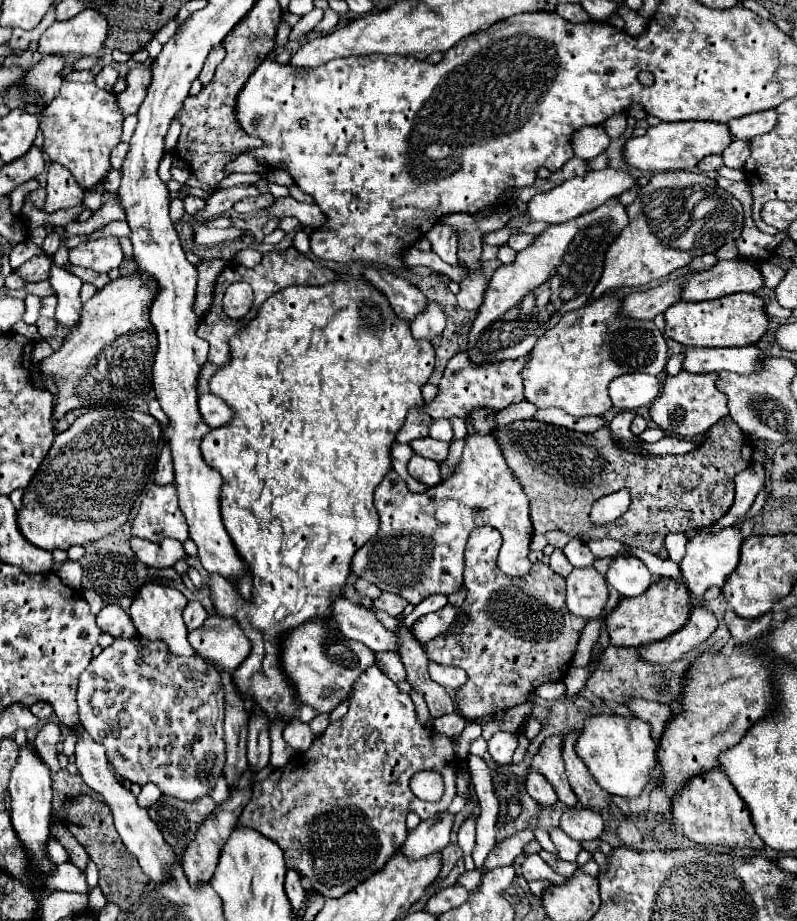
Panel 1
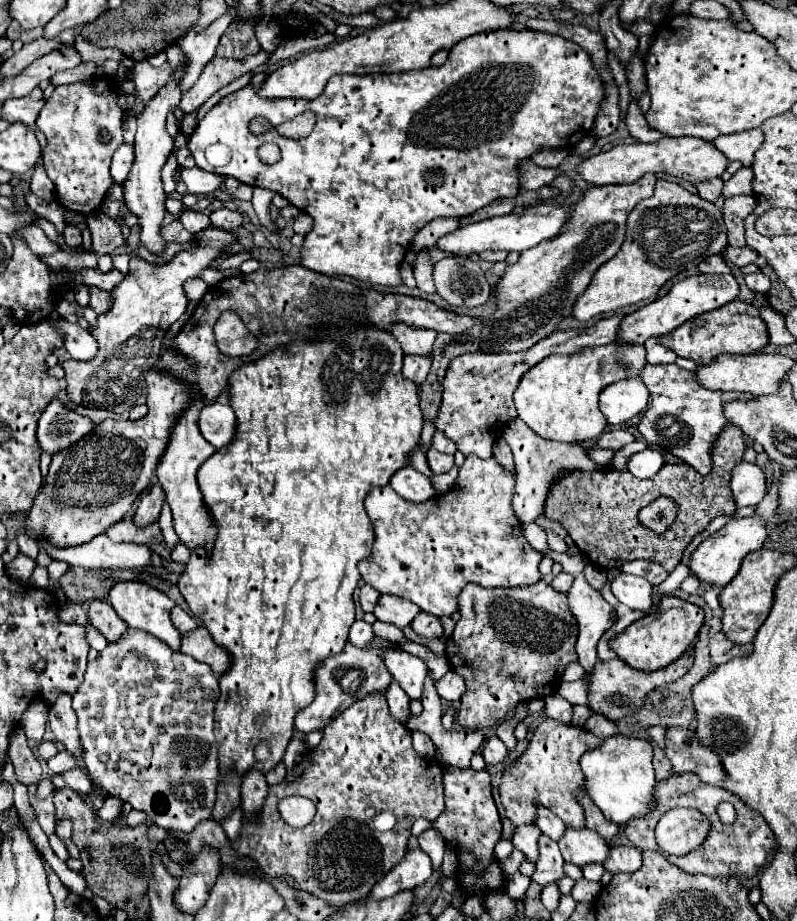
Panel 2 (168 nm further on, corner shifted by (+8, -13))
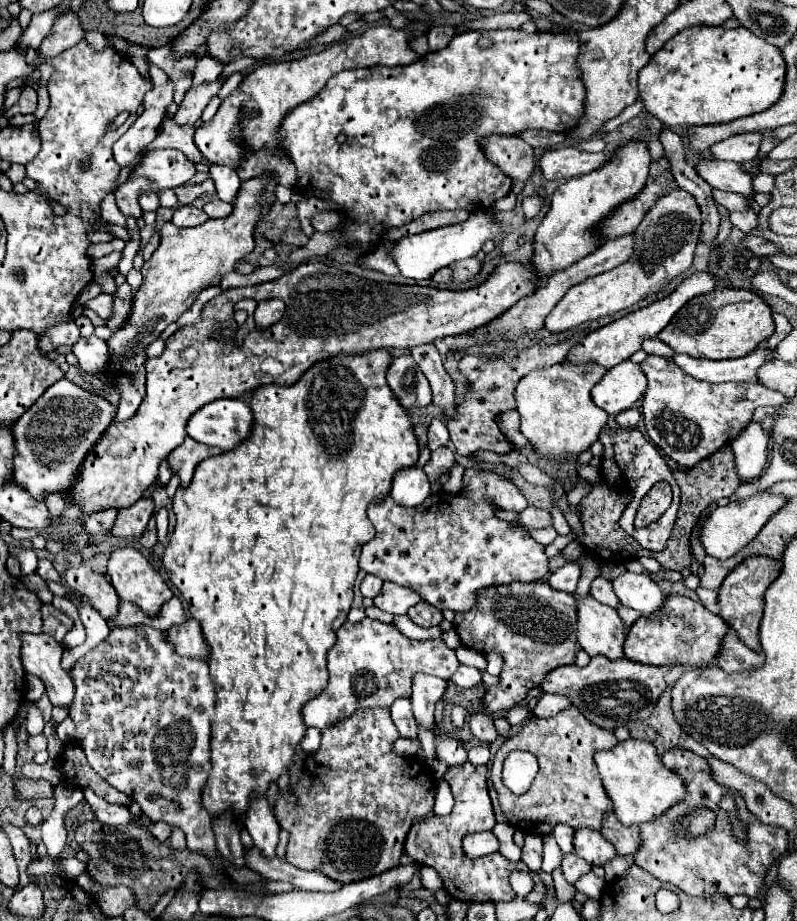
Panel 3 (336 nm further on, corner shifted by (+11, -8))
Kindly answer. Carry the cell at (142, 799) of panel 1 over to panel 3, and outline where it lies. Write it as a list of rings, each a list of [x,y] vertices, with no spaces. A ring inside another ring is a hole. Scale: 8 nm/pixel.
[[[85,789],[83,795],[85,795],[87,803],[91,805],[97,821],[107,823],[107,825],[125,825],[125,823],[133,821],[133,813],[129,811],[129,807],[107,803],[101,797],[97,797],[95,793],[91,793],[91,789]]]

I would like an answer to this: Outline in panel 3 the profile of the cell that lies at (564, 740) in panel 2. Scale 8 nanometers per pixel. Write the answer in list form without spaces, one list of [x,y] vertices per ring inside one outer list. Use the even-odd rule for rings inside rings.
[[[573,705],[551,719],[539,719],[539,717],[529,719],[515,737],[507,739],[501,745],[501,749],[495,753],[493,759],[491,781],[497,789],[503,815],[515,829],[535,835],[549,835],[553,825],[557,823],[567,823],[573,829],[581,827],[599,829],[603,813],[611,811],[611,801],[607,801],[601,789],[603,785],[599,781],[599,773],[593,763],[593,753],[599,749],[611,749],[615,743],[617,739],[613,731],[593,725]],[[515,749],[529,751],[539,761],[539,773],[525,795],[513,795],[501,783],[501,765],[505,757]]]

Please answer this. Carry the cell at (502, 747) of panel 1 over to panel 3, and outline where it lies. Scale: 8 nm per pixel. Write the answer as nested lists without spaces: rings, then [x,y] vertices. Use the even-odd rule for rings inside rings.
[[[475,713],[475,715],[471,715],[469,727],[471,727],[471,733],[473,733],[479,741],[489,743],[489,745],[499,737],[497,731],[495,731],[495,727],[493,727],[493,719],[491,719],[487,713]]]

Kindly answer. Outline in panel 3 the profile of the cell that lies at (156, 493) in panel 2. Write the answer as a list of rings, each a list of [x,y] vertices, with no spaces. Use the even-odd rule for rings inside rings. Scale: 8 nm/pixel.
[[[139,499],[135,505],[119,509],[115,529],[111,533],[119,537],[141,537],[151,515],[153,515],[153,499]]]

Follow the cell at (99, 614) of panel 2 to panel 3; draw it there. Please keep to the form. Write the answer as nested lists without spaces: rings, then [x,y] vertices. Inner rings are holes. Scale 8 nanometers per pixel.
[[[69,567],[65,573],[65,583],[79,595],[87,595],[87,601],[95,611],[101,613],[105,621],[111,621],[119,613],[119,597],[105,575],[99,575],[91,569]]]

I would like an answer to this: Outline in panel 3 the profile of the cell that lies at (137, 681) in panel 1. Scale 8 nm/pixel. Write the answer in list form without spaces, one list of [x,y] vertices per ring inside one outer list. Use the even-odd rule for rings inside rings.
[[[149,625],[115,627],[105,641],[87,651],[73,665],[71,679],[75,683],[75,699],[69,717],[77,727],[75,739],[83,747],[89,765],[111,787],[129,797],[133,795],[141,805],[141,811],[153,821],[179,827],[187,837],[187,847],[213,859],[221,871],[221,861],[215,859],[217,849],[211,815],[201,805],[201,791],[211,769],[209,737],[215,707],[215,683],[209,675],[207,663],[177,655],[165,631],[157,631]]]

